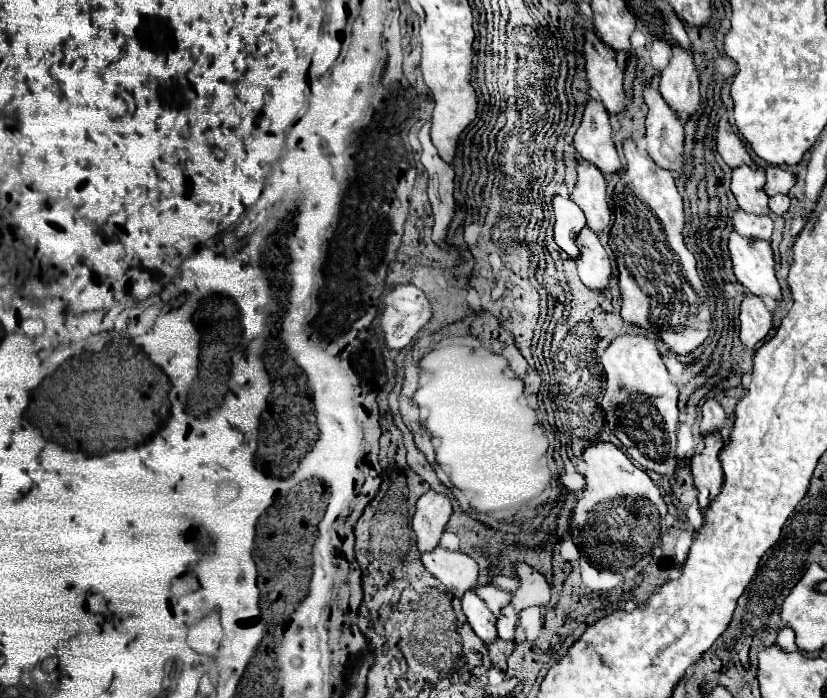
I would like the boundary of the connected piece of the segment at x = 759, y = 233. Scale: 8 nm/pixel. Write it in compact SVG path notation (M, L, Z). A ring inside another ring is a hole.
M736 210L732 222L734 222L734 230L740 236L770 242L770 236L772 236L772 218L770 216L756 216L756 214L746 214L744 210Z

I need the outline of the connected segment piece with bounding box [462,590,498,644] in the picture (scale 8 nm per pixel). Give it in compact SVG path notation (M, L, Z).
M466 592L462 598L462 610L468 616L470 626L474 628L474 632L478 634L478 638L484 644L490 644L498 638L498 630L496 630L496 616L488 610L488 606L476 596L476 592Z

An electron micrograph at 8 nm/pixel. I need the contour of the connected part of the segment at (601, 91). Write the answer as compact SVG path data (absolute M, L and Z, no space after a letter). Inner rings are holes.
M586 32L584 54L590 88L600 96L608 114L620 116L626 112L626 92L616 54L602 42L598 32Z

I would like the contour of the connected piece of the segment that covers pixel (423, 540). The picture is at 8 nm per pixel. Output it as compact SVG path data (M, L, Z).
M428 490L420 496L416 514L412 520L412 530L416 534L416 546L420 552L432 552L440 546L442 532L452 516L452 506L448 496Z

